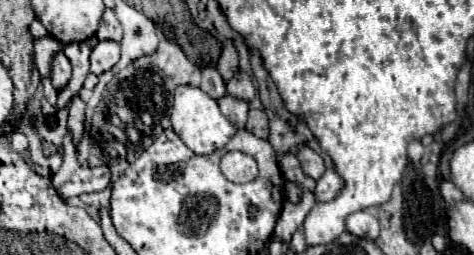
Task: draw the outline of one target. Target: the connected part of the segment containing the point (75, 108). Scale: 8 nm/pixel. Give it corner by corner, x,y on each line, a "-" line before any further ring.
75,95
69,101
69,129
71,129
75,145
79,143
81,133
83,133
83,111
85,111
85,103
79,95

